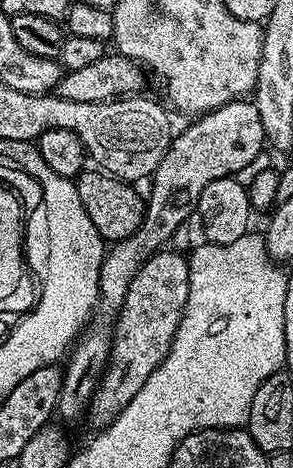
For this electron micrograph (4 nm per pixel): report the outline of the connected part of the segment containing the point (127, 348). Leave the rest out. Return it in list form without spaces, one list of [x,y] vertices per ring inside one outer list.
[[[160,249],[144,261],[129,285],[129,293],[125,293],[119,314],[115,316],[111,356],[107,358],[107,367],[99,378],[89,408],[89,420],[95,429],[106,429],[123,412],[125,405],[137,397],[141,385],[149,381],[153,369],[165,361],[173,345],[189,297],[189,265],[186,254],[178,255],[167,250],[171,249]]]

